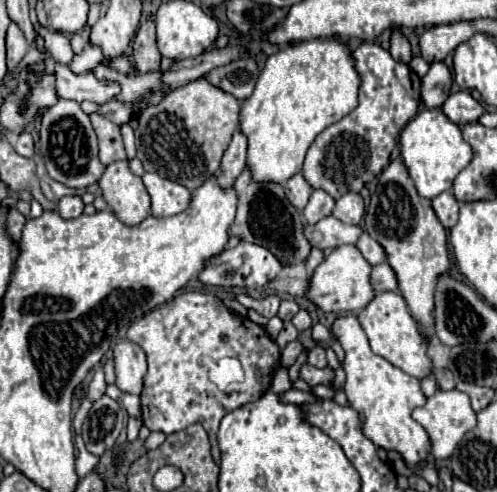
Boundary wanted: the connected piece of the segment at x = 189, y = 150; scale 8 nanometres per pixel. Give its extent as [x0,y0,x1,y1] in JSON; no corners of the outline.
[136,79,240,191]

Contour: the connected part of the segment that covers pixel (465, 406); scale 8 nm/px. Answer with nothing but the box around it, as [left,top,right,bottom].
[412,389,476,459]

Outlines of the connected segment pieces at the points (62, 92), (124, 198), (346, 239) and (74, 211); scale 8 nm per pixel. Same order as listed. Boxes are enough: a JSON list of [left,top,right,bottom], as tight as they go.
[[44,55,120,105],[98,161,150,225],[304,215,362,251],[58,197,84,219]]

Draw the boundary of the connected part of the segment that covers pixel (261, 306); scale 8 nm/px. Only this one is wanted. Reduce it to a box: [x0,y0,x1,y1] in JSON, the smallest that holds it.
[236,293,280,319]

